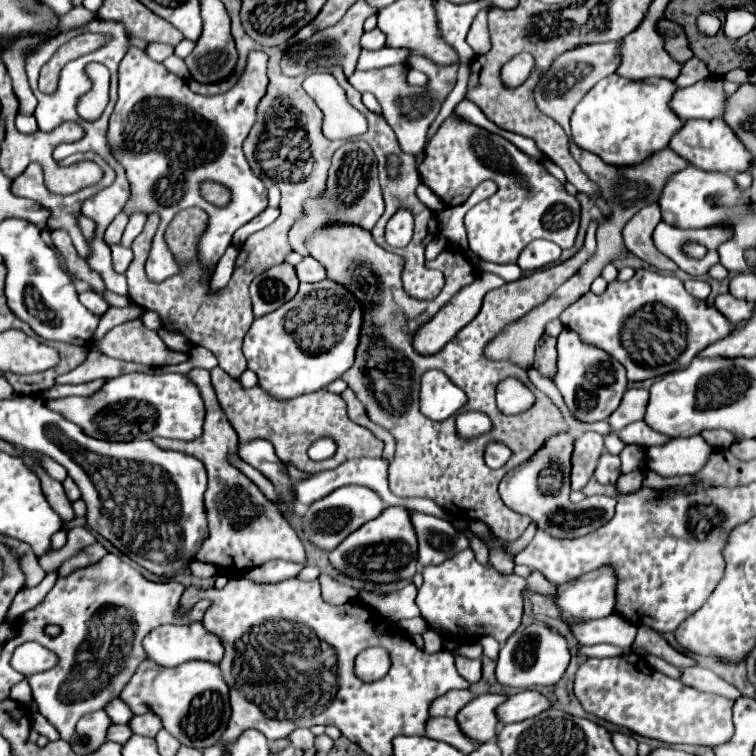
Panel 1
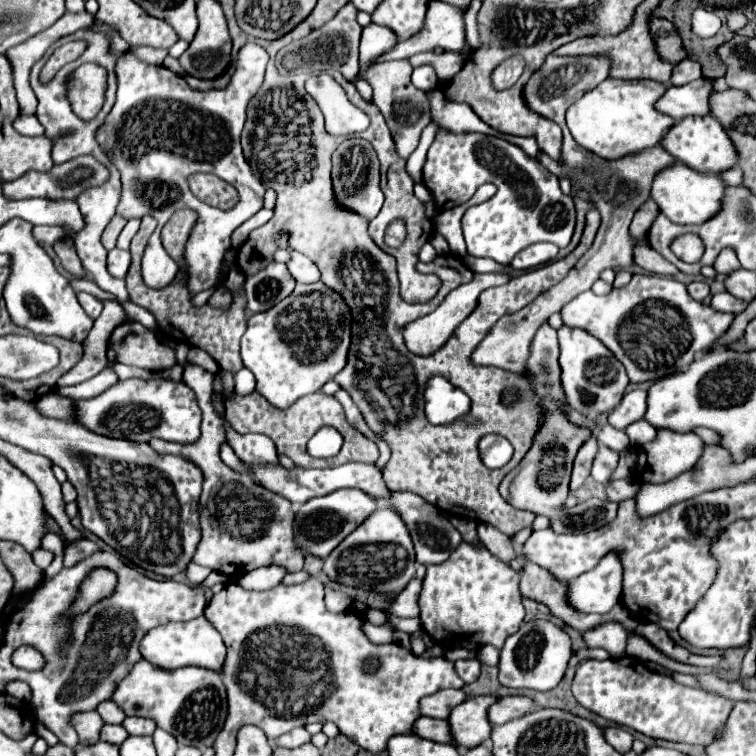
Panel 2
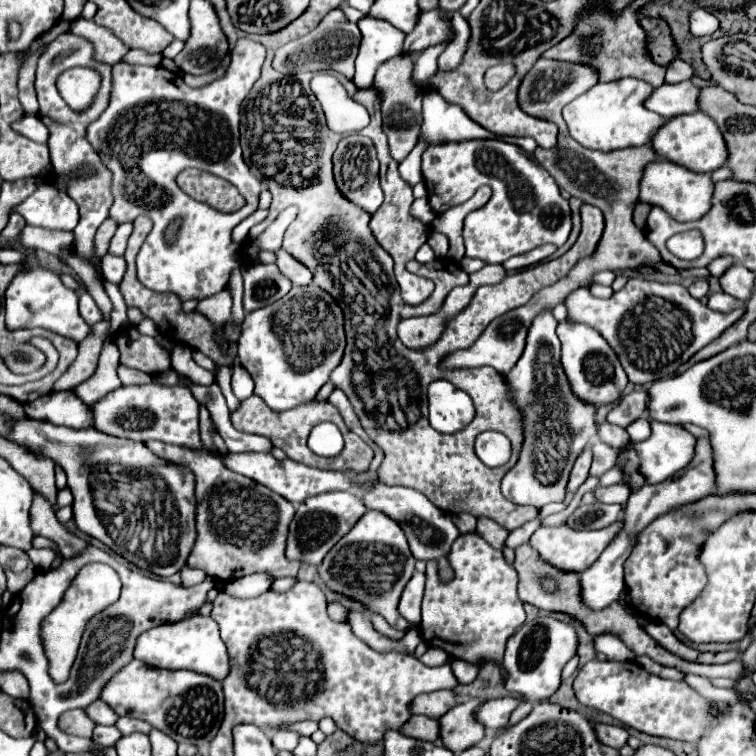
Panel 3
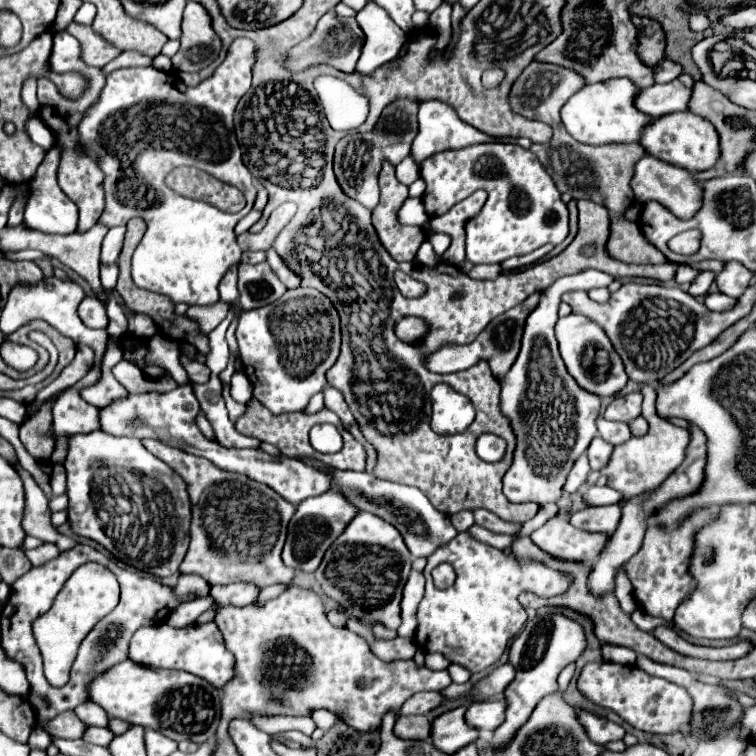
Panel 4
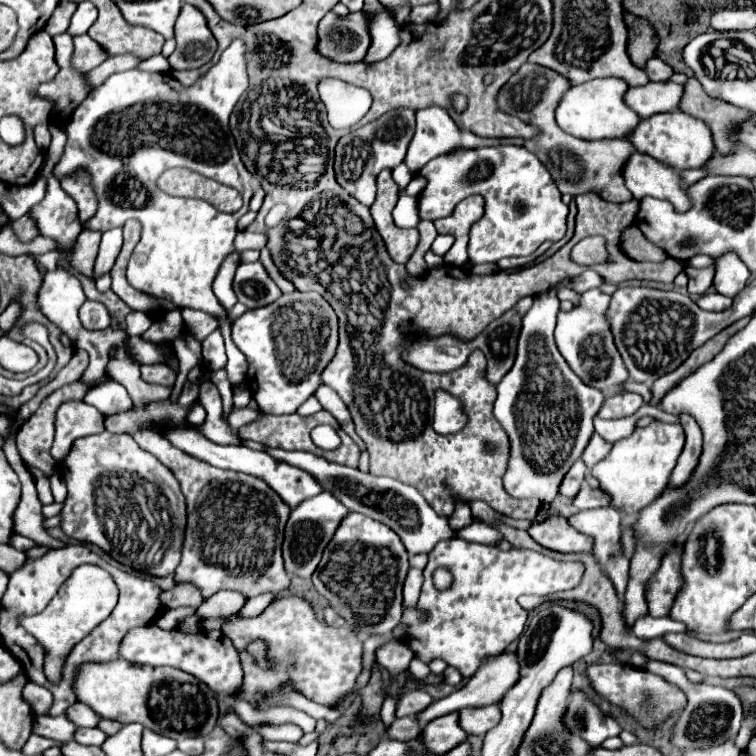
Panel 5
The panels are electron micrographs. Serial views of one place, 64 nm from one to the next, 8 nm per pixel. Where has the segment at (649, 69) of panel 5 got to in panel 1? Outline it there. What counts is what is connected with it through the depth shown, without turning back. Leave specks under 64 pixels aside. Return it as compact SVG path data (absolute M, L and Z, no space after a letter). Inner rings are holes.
M690 58L688 62L682 64L682 72L680 72L680 76L676 78L676 80L688 80L688 82L676 82L676 86L678 86L678 88L690 86L690 84L694 84L694 82L698 82L698 80L708 78L708 74L710 74L710 72L708 72L708 68L706 68L706 64L704 64L702 60Z

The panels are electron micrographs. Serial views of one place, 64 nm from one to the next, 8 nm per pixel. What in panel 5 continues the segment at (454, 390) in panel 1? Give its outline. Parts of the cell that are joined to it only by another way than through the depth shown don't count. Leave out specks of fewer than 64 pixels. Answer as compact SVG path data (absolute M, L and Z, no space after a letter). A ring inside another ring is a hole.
M444 390L436 392L436 414L434 414L434 430L442 434L458 432L466 424L466 416L462 412L460 402Z

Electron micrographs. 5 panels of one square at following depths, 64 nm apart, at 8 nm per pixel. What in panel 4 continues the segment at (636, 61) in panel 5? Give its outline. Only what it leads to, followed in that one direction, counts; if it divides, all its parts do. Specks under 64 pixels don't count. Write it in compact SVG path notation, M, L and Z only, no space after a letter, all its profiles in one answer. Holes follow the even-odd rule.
M632 16L632 24L638 28L638 42L636 54L646 66L656 66L658 60L664 58L664 32L658 22L650 18Z

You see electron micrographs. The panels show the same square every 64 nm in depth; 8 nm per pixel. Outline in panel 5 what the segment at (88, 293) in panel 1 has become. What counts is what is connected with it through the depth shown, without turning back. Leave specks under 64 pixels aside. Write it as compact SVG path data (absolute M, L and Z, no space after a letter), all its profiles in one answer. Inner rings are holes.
M86 300L82 304L80 320L82 320L82 326L88 330L104 330L112 322L106 306L102 302L92 302L92 300Z

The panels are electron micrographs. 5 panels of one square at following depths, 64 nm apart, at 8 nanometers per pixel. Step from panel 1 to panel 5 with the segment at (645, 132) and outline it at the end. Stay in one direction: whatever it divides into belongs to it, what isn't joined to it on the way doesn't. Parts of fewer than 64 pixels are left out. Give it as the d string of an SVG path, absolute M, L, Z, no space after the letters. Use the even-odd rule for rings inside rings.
M596 78L578 86L570 86L556 106L556 124L564 132L584 140L624 138L640 120L638 114L632 112L622 100L626 88L628 84L620 78Z

